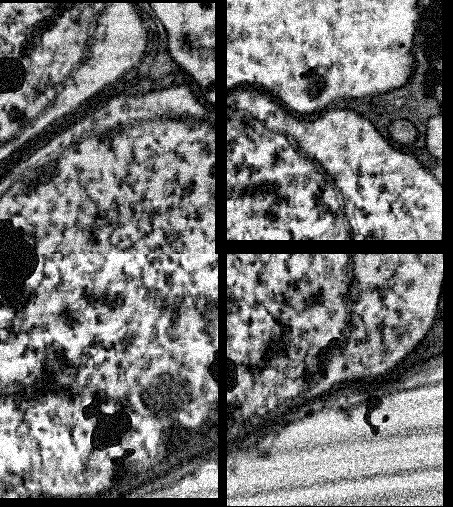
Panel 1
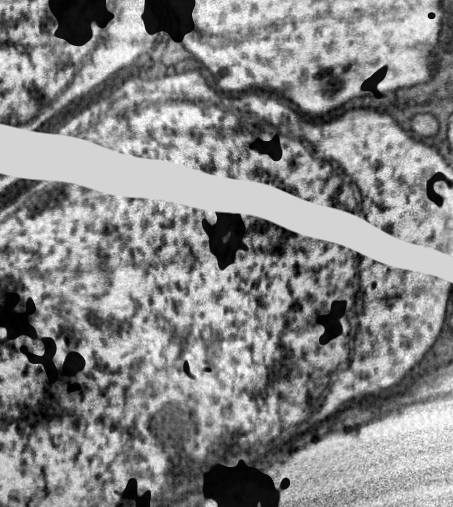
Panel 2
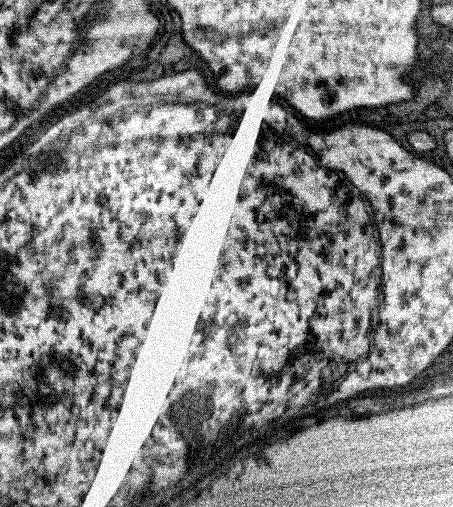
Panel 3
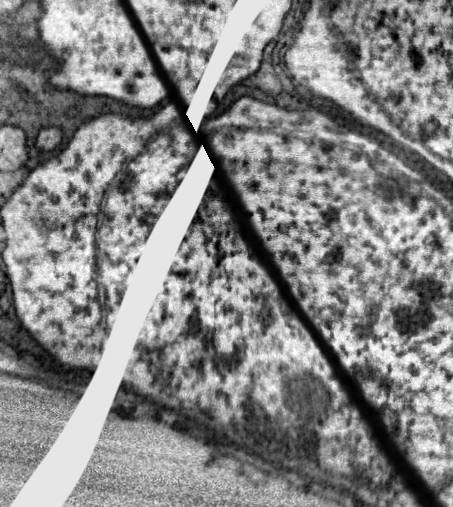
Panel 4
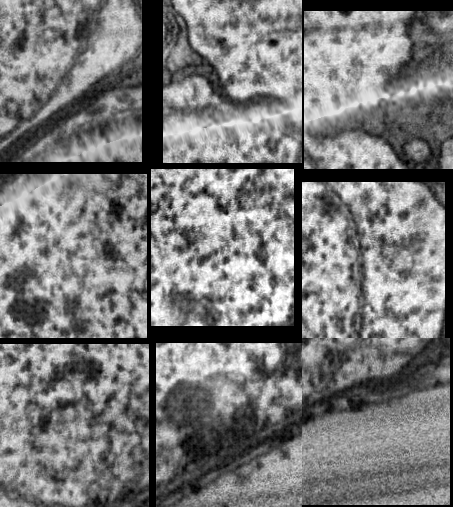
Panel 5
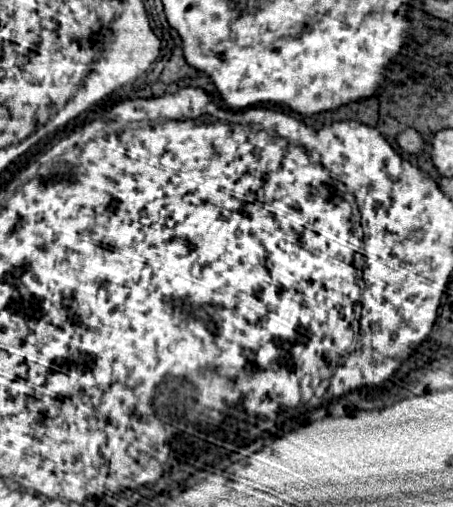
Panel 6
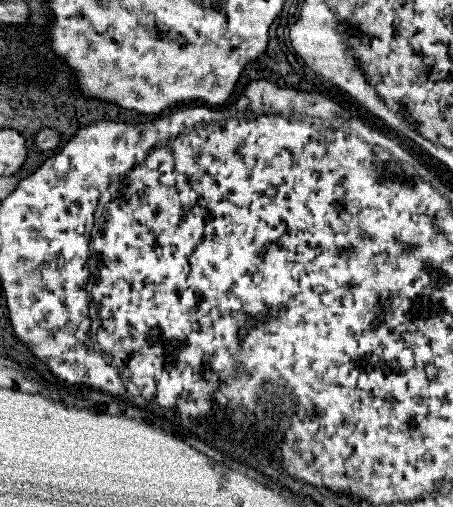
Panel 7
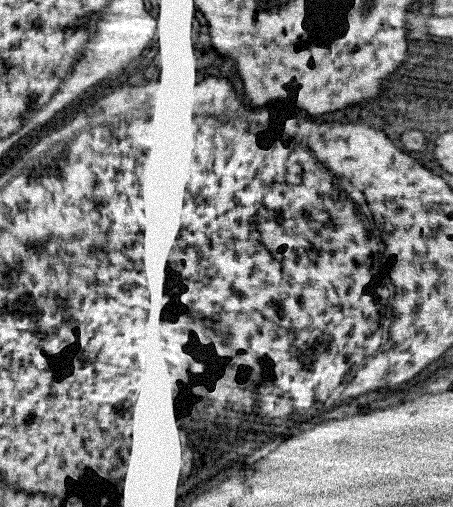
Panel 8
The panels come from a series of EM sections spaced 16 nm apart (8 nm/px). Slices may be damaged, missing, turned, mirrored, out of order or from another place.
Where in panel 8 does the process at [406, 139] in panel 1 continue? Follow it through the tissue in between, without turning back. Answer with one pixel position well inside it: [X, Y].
[414, 140]

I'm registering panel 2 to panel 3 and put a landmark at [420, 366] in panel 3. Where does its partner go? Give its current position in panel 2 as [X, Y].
[405, 366]

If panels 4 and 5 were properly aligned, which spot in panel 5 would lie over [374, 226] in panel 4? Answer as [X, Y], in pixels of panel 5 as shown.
[77, 215]

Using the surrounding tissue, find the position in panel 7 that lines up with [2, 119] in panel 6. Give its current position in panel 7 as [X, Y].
[450, 120]

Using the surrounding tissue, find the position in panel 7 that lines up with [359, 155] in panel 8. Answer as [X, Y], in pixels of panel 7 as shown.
[102, 154]

